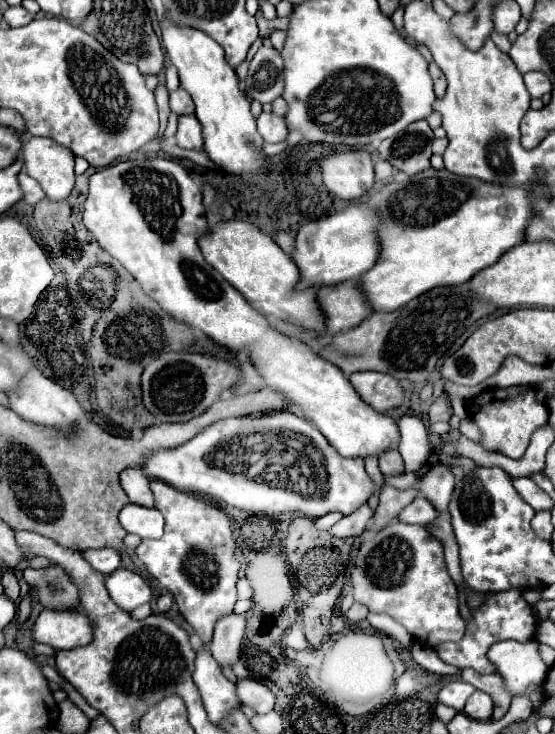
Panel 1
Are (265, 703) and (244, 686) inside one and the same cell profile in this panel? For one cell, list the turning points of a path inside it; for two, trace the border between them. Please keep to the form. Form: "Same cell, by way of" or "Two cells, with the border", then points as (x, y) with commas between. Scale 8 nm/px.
Same cell, by way of (256, 691)

